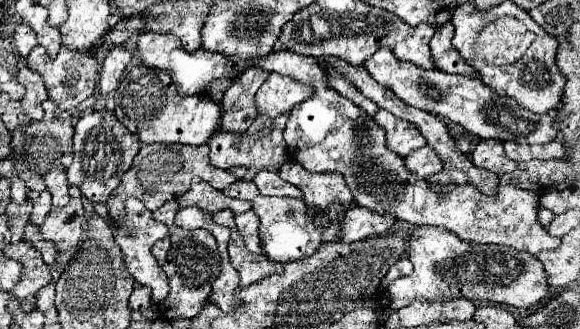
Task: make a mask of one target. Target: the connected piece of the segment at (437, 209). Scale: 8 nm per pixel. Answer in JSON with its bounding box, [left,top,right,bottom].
[252,51,560,255]

